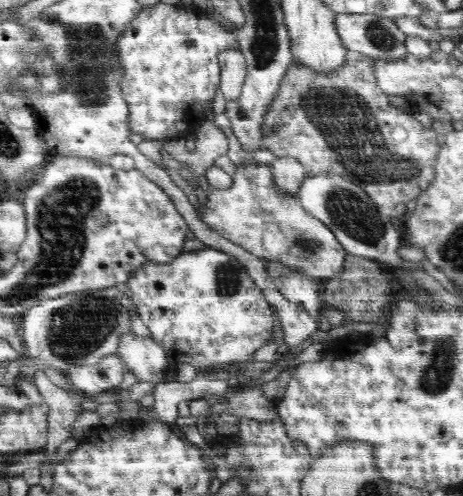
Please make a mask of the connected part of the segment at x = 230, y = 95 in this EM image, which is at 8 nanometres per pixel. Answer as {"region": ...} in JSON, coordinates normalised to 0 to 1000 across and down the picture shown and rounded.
{"region":[[[497,97],[471,109],[477,157],[473,175],[488,206],[510,202],[523,190],[533,149],[531,121],[521,101]]]}

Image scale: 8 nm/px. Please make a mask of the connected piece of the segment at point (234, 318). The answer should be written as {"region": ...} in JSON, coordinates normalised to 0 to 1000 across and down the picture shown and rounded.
{"region":[[[458,498],[393,508],[359,532],[307,532],[279,556],[270,575],[268,593],[285,603],[298,637],[326,669],[324,681],[359,706],[363,736],[376,742],[389,734],[413,734],[432,752],[436,740],[460,734],[540,728],[549,710],[592,673],[592,621],[575,609],[531,538],[501,514]]]}

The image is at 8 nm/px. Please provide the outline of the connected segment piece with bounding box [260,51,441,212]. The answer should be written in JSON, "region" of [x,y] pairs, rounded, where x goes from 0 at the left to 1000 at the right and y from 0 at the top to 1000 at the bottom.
{"region":[[[752,103],[747,125],[717,149],[693,149],[631,123],[600,185],[564,250],[566,294],[592,317],[646,325],[663,353],[719,347],[780,375],[823,421],[842,427],[857,411],[896,403],[940,359],[940,331],[952,294],[933,256],[916,256],[886,224],[855,218],[838,204],[810,157],[808,119]]]}

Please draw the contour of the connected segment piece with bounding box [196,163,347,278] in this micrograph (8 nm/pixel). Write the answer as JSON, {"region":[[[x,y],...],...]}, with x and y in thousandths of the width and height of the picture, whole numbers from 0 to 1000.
{"region":[[[527,331],[505,347],[497,379],[456,379],[447,409],[434,411],[428,438],[488,482],[562,518],[568,528],[605,526],[646,552],[717,560],[739,548],[749,508],[721,470],[646,409],[637,391],[594,377],[579,331]]]}

